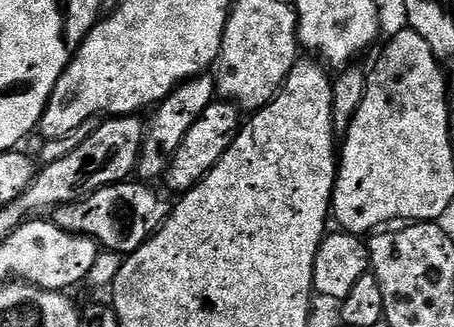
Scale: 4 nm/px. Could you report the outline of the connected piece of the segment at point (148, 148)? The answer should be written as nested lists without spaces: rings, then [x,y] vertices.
[[[208,72],[196,75],[188,79],[182,85],[176,87],[163,102],[153,109],[152,118],[148,118],[142,148],[140,149],[139,164],[136,169],[137,177],[144,182],[152,182],[154,178],[163,177],[172,162],[174,152],[185,139],[186,132],[193,126],[198,116],[209,107],[217,97],[215,77]]]

